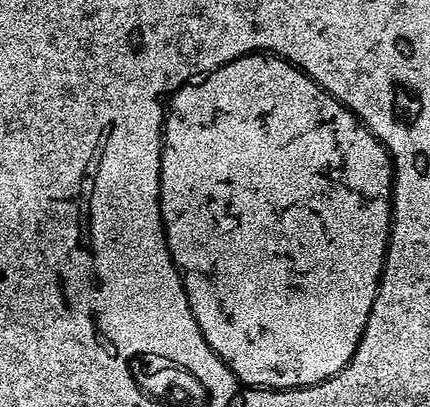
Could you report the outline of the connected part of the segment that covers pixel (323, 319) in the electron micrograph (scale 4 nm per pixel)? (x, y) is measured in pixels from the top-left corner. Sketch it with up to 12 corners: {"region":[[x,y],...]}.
{"region":[[282,57],[170,98],[160,213],[241,386],[362,343],[394,166]]}

